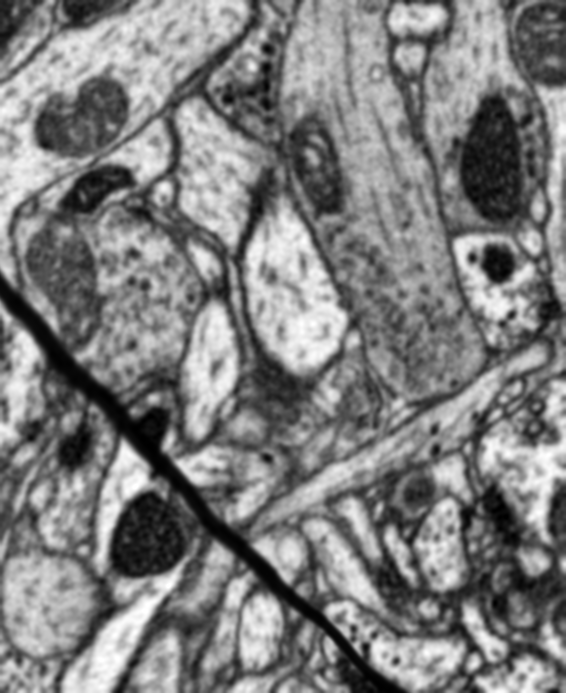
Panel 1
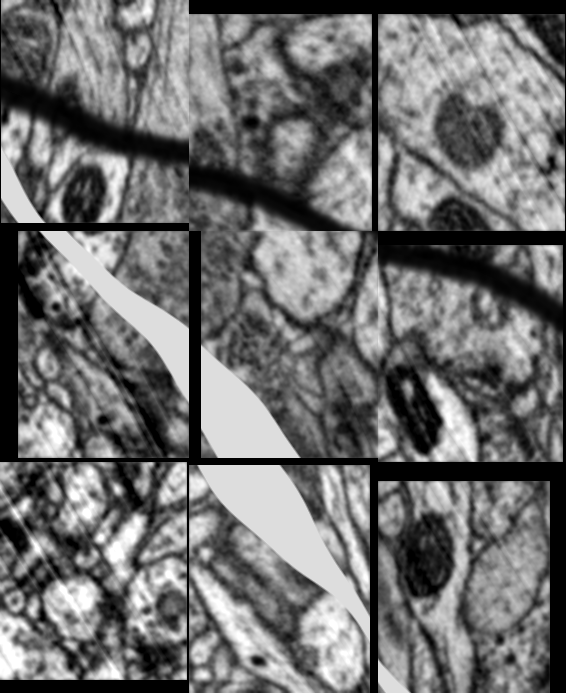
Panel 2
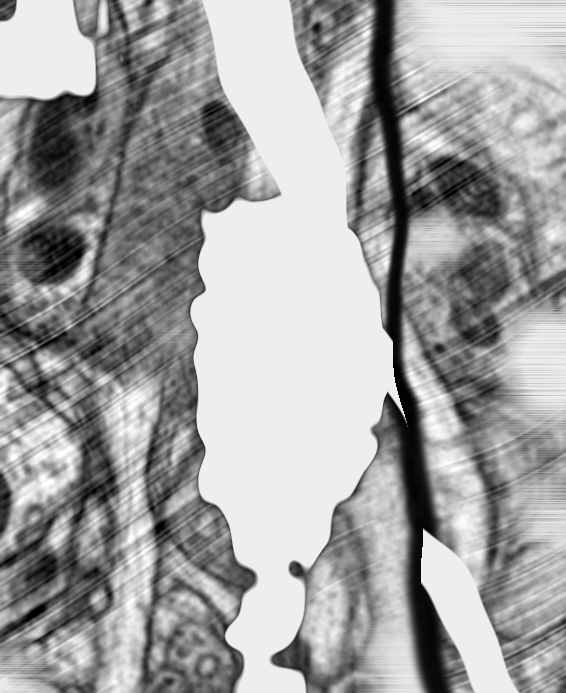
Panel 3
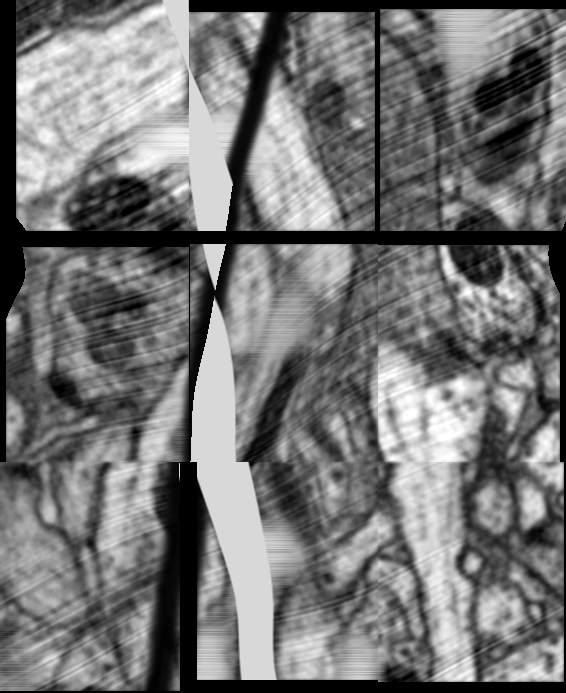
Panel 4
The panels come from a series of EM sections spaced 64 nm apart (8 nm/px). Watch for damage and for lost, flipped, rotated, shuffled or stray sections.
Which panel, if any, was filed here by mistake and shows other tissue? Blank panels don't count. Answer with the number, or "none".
none

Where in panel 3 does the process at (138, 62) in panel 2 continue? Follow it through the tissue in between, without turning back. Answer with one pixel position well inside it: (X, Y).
(157, 42)

